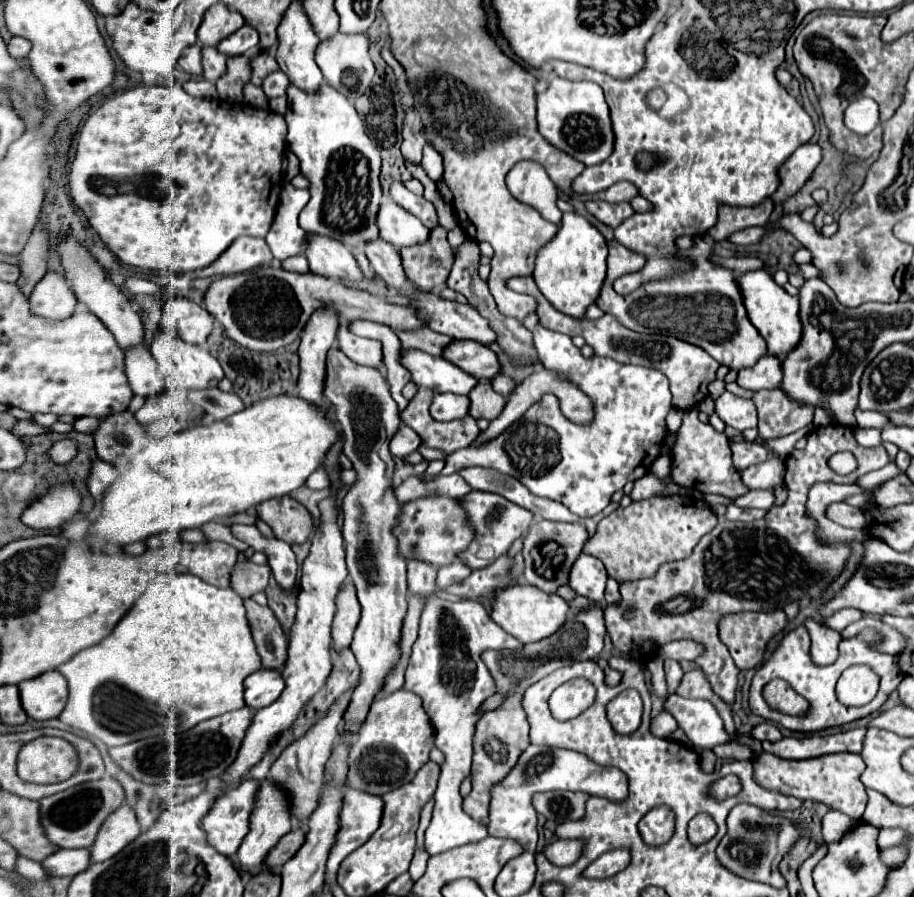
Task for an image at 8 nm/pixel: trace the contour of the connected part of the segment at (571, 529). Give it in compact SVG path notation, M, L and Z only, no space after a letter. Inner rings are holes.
M541 520L531 526L529 534L523 538L523 558L525 558L525 580L543 592L555 592L559 586L567 584L569 568L575 558L581 554L581 548L587 540L587 530L581 522L549 522Z

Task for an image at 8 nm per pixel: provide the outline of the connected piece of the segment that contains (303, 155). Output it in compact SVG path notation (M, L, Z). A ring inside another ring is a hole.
M329 84L321 86L321 92L317 94L305 94L299 88L289 86L287 90L289 98L289 108L285 112L287 118L287 146L289 150L301 160L301 172L307 174L309 180L309 192L311 200L303 208L299 216L301 228L305 228L311 234L317 236L339 236L339 240L347 246L365 246L367 242L373 242L379 238L377 232L377 212L381 206L383 198L383 188L381 188L381 154L379 146L367 136L365 124L359 118L357 110L345 96L339 92L333 92Z

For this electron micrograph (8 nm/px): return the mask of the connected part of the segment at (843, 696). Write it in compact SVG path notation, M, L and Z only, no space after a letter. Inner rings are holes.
M851 666L836 684L836 695L845 706L863 706L877 694L879 676L865 666Z

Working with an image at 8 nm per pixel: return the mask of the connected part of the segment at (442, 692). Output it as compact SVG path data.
M413 560L407 562L409 596L425 598L425 606L419 618L419 636L413 644L413 654L405 670L405 688L423 700L423 708L435 728L435 746L445 754L435 792L433 818L425 832L425 850L431 856L467 842L483 840L487 836L487 828L463 812L463 798L459 794L459 786L471 770L473 732L481 716L479 706L485 698L495 694L493 678L481 660L481 652L487 648L515 650L523 646L489 618L483 604L473 600L449 602L437 598L435 578L437 568L429 568L429 564L419 564Z

